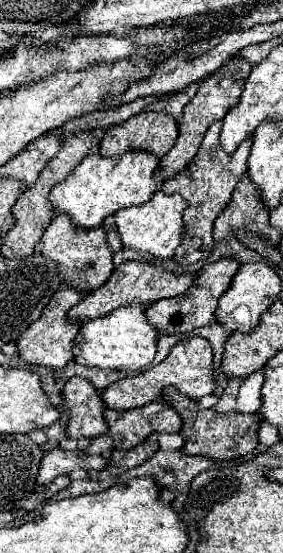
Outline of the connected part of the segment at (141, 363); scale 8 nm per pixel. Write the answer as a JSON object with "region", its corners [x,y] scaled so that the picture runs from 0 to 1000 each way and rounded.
{"region":[[[470,548],[406,559],[371,573],[300,580],[279,599],[279,617],[258,627],[265,653],[307,664],[364,664],[364,667],[449,667],[449,671],[512,667],[555,638],[555,609],[562,609],[562,599],[519,580],[512,559],[519,552]]]}

